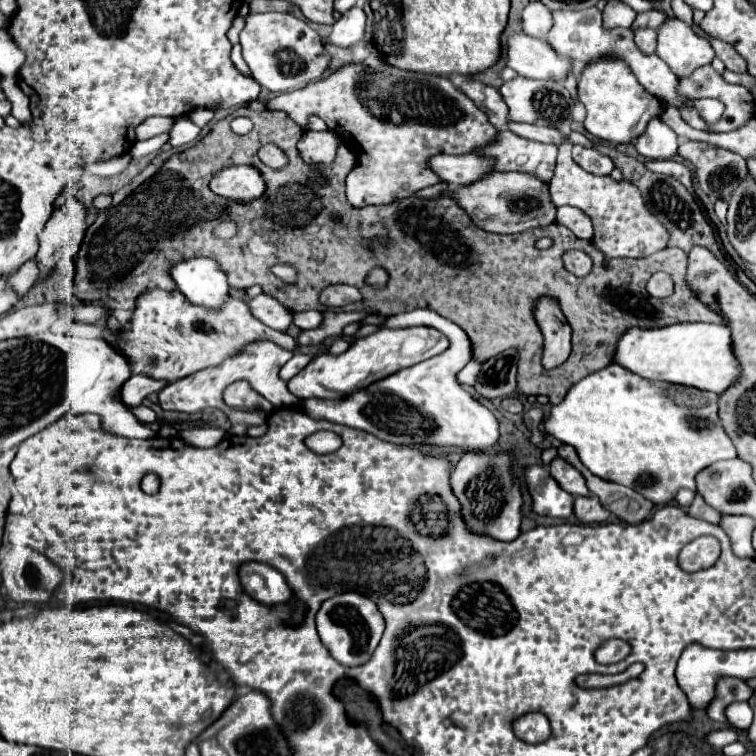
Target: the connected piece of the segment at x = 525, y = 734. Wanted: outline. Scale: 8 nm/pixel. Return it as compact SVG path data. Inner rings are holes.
M522 714L512 722L512 730L516 730L516 736L524 742L538 744L544 742L550 736L550 724L544 714Z

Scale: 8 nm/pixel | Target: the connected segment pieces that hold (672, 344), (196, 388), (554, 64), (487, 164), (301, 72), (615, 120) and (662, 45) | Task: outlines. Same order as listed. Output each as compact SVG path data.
M674 324L656 330L628 330L616 346L616 364L642 378L684 384L722 394L740 378L740 362L732 352L732 332L720 324Z
M256 340L256 342L250 342L246 344L240 352L236 352L234 356L228 356L224 362L216 364L216 366L210 366L210 368L204 368L204 370L198 370L196 374L190 374L190 376L184 376L176 382L170 382L168 386L164 386L160 392L158 392L158 402L164 410L176 410L176 412L200 412L204 408L220 408L224 410L231 422L230 431L236 435L244 436L247 434L249 426L260 425L265 423L265 412L263 410L254 411L241 411L232 410L224 404L222 400L222 392L224 392L224 386L236 382L236 380L247 380L253 386L253 389L258 393L265 396L275 407L280 406L296 406L298 404L298 398L292 396L287 387L287 382L278 378L278 370L294 356L294 352L270 342L270 340Z
M524 32L508 36L506 66L520 76L536 80L562 80L572 70L568 58L558 56L546 40L532 38Z
M476 152L462 156L438 154L430 158L430 166L436 170L442 182L448 182L452 186L468 186L472 182L478 182L484 174L492 172L492 158Z
M282 12L248 14L246 26L240 32L240 46L242 58L250 66L254 80L274 94L304 88L308 82L318 80L330 62L316 30L296 16Z
M618 56L596 58L584 66L578 78L578 100L586 106L584 128L592 136L614 144L630 142L632 138L640 136L646 130L648 120L660 116L662 112L660 102L640 86L630 66L626 66L626 62Z
M672 16L658 28L656 54L672 68L678 78L712 62L714 48L710 40L698 36L690 24Z

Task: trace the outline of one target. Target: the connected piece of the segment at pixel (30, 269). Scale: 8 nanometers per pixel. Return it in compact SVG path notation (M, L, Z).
M28 260L28 262L14 274L14 278L8 278L8 288L10 288L12 292L16 292L18 298L22 298L22 296L30 290L30 286L34 284L34 280L36 280L36 264L34 264L34 260Z

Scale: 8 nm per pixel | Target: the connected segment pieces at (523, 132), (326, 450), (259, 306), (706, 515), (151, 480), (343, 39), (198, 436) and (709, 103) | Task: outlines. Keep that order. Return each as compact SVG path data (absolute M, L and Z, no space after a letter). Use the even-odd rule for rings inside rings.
M508 122L506 126L508 130L512 130L518 136L530 138L530 140L540 140L540 142L550 142L550 144L562 144L566 138L562 132L552 130L552 128L542 128L542 126L532 126L532 124L524 124L524 122Z
M316 432L306 438L306 446L316 454L330 454L342 446L342 440L334 432Z
M260 294L260 296L252 298L248 304L250 304L252 314L254 314L260 322L268 324L270 328L276 328L276 330L286 332L288 326L292 324L292 312L290 312L288 308L280 306L280 302L278 302L276 298L272 298L272 296Z
M700 494L694 496L694 502L692 502L692 506L690 506L690 514L692 514L694 518L706 520L706 522L710 522L710 524L720 524L720 514L718 514L716 510L712 510L712 508L704 502L704 498L700 498Z
M146 474L146 476L142 478L142 490L144 490L144 492L154 494L158 488L160 488L160 478L158 478L158 474Z
M354 6L346 14L342 14L342 18L332 26L332 32L328 36L328 44L334 44L334 46L356 44L364 36L364 22L366 22L364 10Z
M192 428L192 430L180 432L180 438L184 442L188 442L188 446L212 448L212 446L216 446L224 438L224 434L226 432L218 430L218 428Z
M696 100L694 106L698 108L700 116L706 122L716 122L722 116L722 110L724 110L724 106L718 100Z

